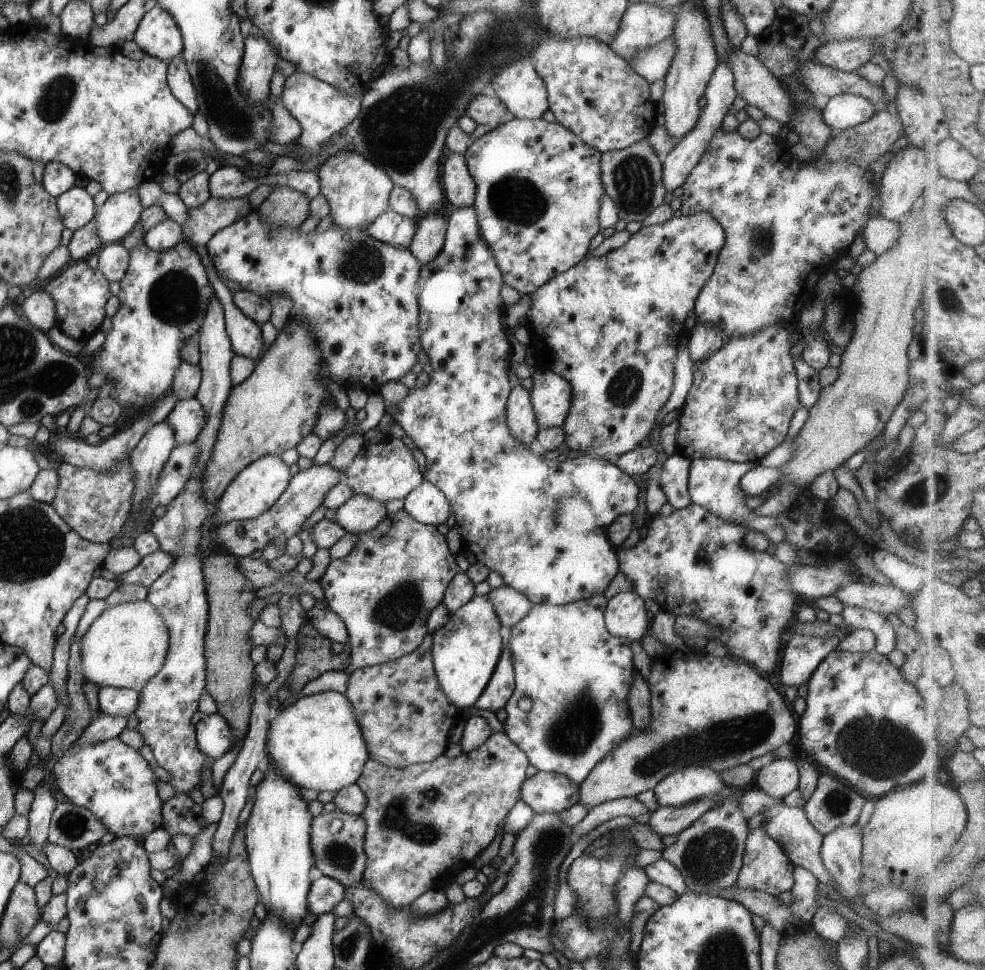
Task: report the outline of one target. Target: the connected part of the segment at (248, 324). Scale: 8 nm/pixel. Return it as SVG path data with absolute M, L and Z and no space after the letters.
M225 290L223 294L217 294L217 297L222 304L225 332L229 337L233 354L255 361L263 346L260 326L233 304L232 293Z

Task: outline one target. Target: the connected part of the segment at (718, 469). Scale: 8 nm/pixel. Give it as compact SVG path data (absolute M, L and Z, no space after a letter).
M707 457L691 458L688 466L688 495L691 503L701 505L718 517L741 523L746 530L753 529L762 532L771 542L777 543L784 540L786 534L776 514L767 514L762 517L751 514L751 511L747 510L743 504L745 494L738 488L738 478L757 464L756 462L736 463Z

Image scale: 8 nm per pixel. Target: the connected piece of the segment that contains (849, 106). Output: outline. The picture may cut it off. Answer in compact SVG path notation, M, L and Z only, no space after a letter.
M837 93L830 96L820 110L824 123L838 131L865 122L876 110L866 98L851 93Z

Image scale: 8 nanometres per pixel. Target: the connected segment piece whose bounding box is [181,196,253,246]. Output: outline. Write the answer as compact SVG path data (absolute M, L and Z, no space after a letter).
M210 196L201 206L187 210L187 220L181 226L184 240L191 246L204 245L215 232L251 211L247 197L215 199Z

